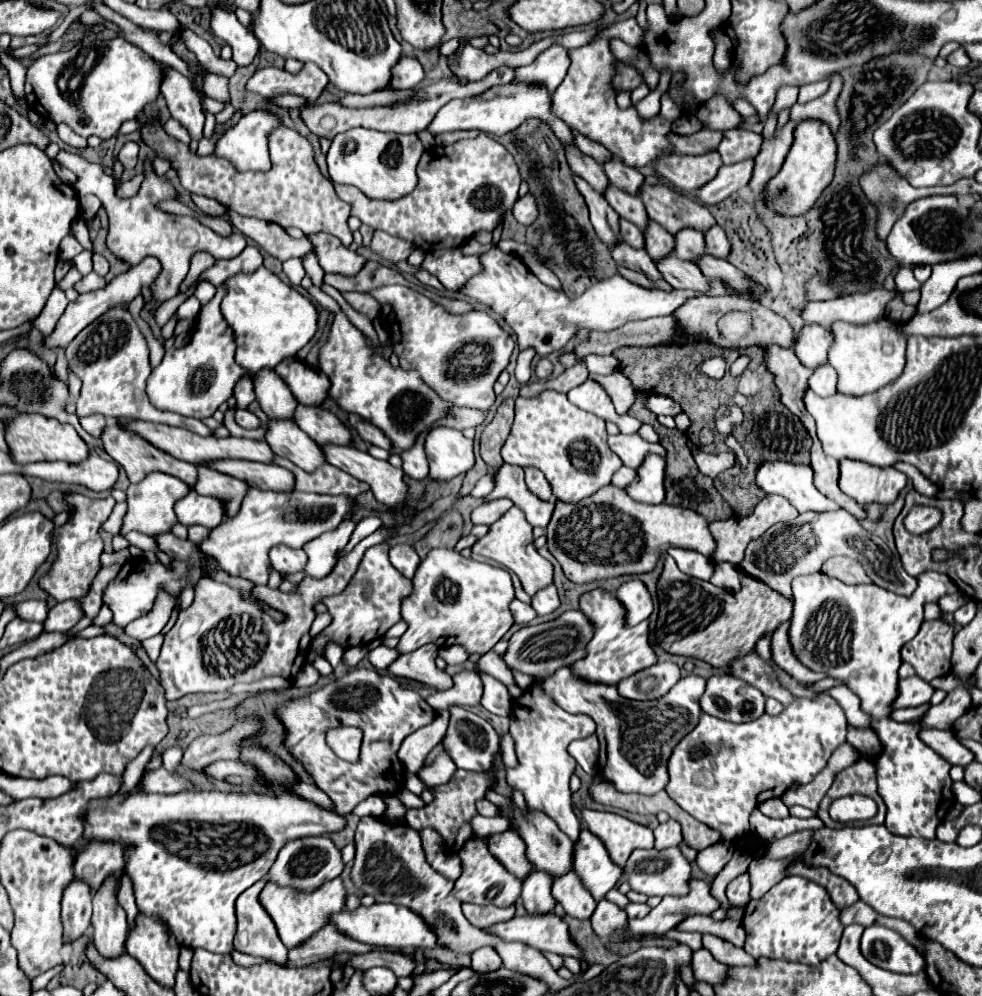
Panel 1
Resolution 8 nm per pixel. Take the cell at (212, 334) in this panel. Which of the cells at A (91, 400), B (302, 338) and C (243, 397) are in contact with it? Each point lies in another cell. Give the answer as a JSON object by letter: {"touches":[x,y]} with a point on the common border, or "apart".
{"A":{"touches":[161,408]},"B":{"touches":[232,331]},"C":{"touches":[239,382]}}

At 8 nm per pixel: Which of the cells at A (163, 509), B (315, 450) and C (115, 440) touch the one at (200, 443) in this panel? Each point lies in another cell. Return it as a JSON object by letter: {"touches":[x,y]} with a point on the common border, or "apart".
{"A":"apart","B":{"touches":[270,447]},"C":{"touches":[156,445]}}

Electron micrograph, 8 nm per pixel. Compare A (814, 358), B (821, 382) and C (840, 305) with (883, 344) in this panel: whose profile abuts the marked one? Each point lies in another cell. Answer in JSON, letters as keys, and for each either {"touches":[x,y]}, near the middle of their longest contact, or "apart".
{"A":{"touches":[831,344]},"B":{"touches":[836,374]},"C":{"touches":[857,324]}}

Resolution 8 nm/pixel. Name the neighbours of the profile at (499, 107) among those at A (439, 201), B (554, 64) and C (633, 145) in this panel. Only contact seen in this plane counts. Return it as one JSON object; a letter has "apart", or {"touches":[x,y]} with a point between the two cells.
{"A":{"touches":[487,133]},"B":{"touches":[534,84]},"C":{"touches":[558,117]}}

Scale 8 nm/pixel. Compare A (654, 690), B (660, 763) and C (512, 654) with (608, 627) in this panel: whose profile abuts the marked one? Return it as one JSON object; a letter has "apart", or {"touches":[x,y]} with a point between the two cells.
{"A":{"touches":[638,671]},"B":{"touches":[588,681]},"C":{"touches":[589,640]}}

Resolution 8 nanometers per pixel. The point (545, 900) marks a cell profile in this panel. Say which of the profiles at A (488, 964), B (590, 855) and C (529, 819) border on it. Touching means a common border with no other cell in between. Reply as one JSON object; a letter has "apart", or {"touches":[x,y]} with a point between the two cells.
{"A":"apart","B":"apart","C":{"touches":[544,871]}}

